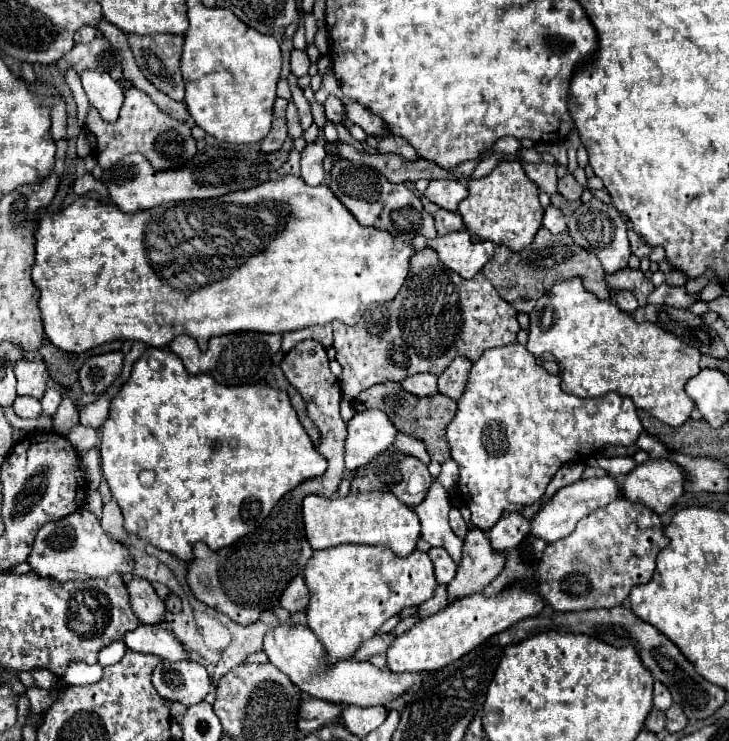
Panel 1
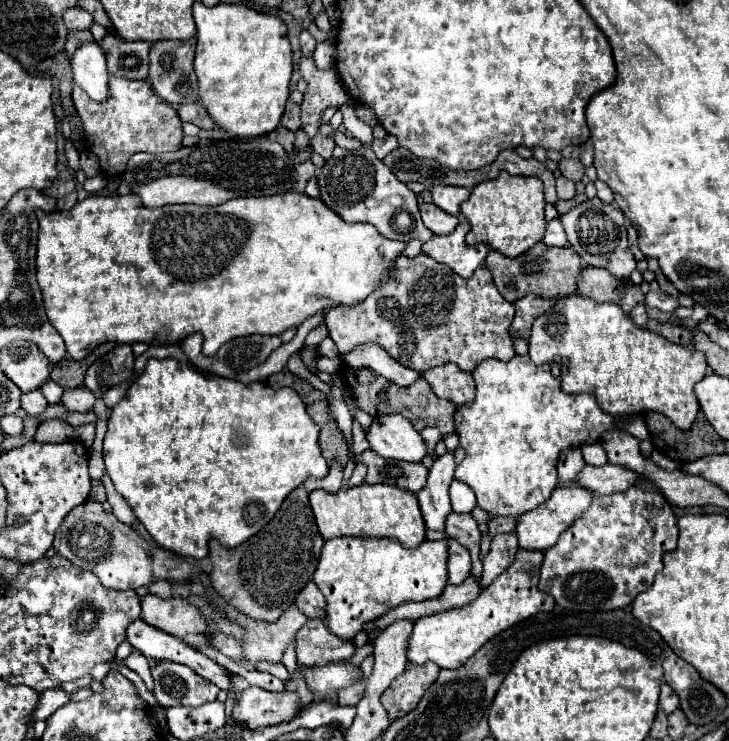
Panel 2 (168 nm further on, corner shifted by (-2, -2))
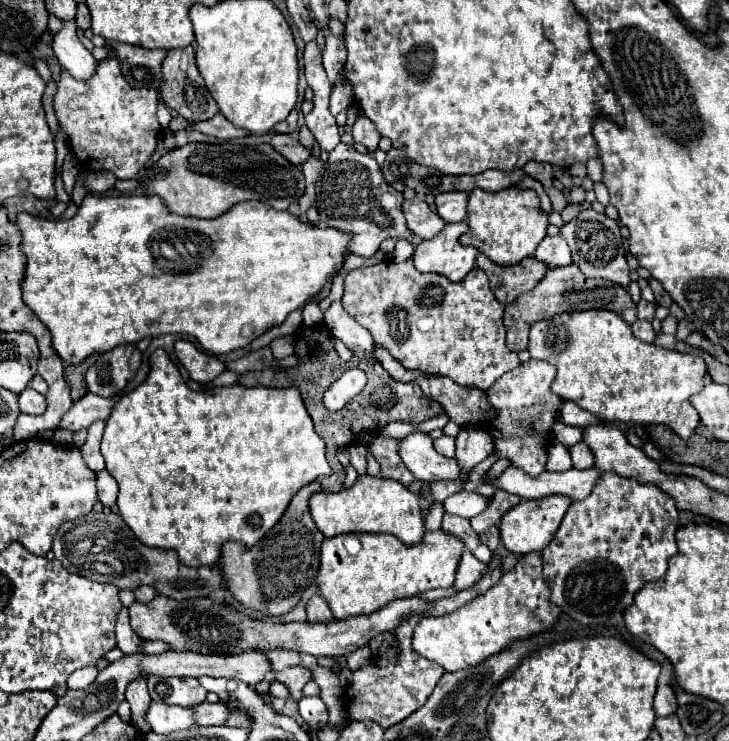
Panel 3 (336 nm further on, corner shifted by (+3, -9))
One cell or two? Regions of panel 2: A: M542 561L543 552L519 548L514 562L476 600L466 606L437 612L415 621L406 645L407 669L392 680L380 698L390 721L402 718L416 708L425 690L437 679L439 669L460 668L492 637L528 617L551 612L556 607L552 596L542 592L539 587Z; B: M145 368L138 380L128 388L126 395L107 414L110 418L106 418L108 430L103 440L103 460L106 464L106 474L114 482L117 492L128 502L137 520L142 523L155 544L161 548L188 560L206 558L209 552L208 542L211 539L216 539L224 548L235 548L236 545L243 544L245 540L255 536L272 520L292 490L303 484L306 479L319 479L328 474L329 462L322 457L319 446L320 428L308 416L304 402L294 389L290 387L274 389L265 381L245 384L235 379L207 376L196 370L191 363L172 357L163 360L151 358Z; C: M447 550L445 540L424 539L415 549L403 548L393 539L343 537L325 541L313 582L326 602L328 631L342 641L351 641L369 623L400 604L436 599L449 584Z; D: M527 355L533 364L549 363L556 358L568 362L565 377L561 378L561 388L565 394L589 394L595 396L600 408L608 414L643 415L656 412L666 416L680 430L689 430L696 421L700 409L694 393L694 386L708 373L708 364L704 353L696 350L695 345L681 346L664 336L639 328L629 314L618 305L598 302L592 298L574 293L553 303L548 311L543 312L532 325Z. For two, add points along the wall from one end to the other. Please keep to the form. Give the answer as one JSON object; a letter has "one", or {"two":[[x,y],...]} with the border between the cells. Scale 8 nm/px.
{"A":{"two":[[408,663],[421,665],[432,662],[439,668]]},"B":"one","C":"one","D":"one"}

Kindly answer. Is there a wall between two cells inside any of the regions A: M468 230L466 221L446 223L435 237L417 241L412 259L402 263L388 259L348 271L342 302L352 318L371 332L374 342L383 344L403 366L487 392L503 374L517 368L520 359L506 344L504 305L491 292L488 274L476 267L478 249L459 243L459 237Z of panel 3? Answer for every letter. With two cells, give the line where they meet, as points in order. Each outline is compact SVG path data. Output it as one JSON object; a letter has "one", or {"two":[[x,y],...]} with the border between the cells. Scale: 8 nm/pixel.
{"A":{"two":[[412,257],[413,265],[420,272],[439,272],[452,281],[461,280],[475,267]]}}

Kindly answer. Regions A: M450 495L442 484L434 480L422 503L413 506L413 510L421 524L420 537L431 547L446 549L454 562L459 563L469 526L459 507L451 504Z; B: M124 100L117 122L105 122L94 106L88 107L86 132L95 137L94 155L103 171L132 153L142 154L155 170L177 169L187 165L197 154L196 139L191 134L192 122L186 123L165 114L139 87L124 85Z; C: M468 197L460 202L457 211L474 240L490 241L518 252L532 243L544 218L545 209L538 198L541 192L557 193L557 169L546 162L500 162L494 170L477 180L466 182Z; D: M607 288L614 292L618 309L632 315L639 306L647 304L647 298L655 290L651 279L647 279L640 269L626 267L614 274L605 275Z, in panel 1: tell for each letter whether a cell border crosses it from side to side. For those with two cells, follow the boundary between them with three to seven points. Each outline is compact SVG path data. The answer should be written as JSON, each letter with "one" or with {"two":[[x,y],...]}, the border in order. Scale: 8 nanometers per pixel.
{"A":{"two":[[453,506],[448,511],[449,526],[462,539]]},"B":"one","C":{"two":[[522,163],[521,166],[525,175],[541,191]]},"D":{"two":[[614,292],[627,289],[639,305]]}}

